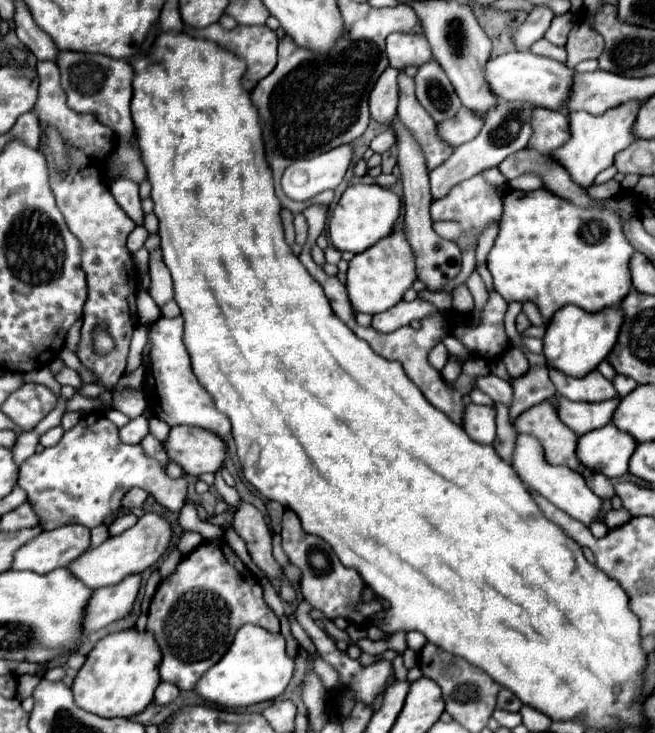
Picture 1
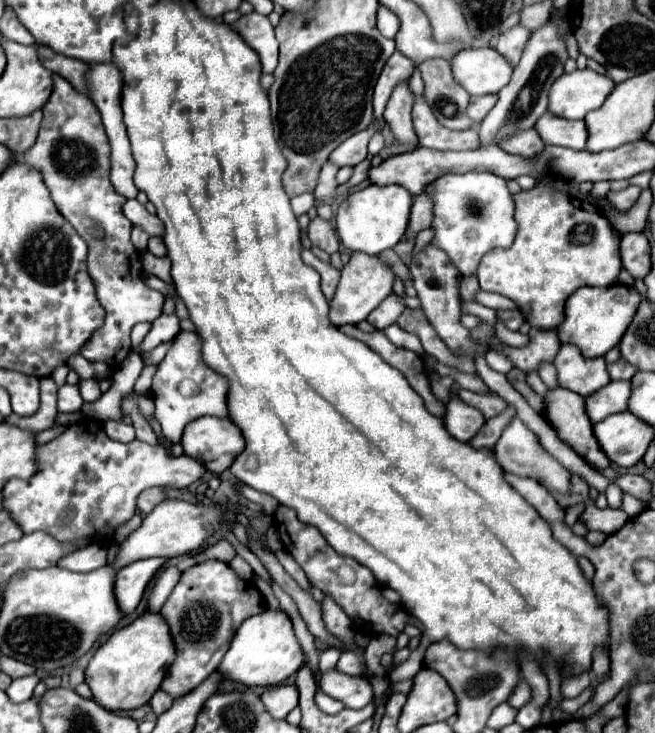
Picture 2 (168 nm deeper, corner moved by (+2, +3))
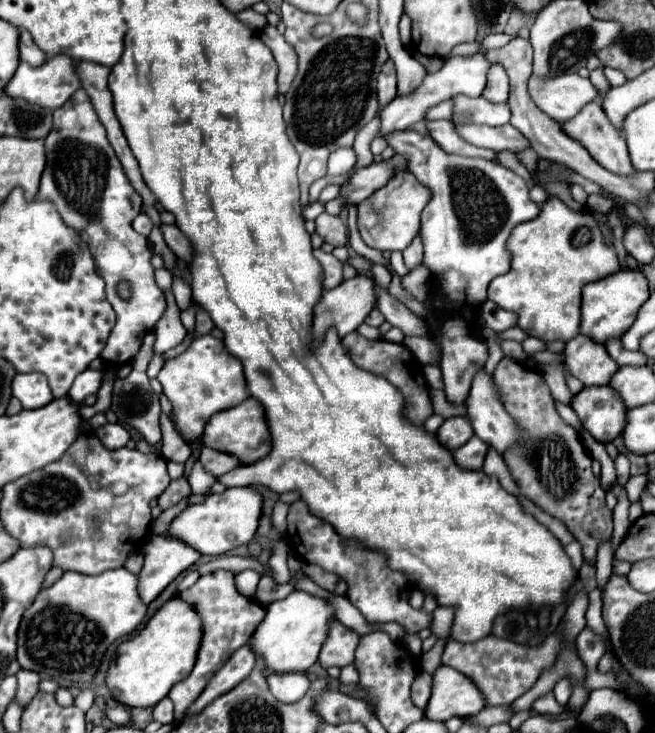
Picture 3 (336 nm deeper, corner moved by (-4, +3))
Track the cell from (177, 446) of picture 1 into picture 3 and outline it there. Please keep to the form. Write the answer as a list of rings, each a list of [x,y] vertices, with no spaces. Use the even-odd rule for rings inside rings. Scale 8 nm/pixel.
[[[248,397],[246,401],[242,401],[236,407],[230,407],[218,415],[214,415],[204,429],[204,437],[202,437],[204,445],[212,447],[212,449],[220,449],[224,453],[232,453],[242,461],[258,461],[262,457],[266,457],[270,453],[270,431],[268,431],[268,423],[266,423],[266,415],[264,415],[264,407],[260,401]]]

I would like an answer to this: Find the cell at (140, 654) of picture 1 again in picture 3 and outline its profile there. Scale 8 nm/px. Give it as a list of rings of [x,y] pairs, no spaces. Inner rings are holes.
[[[172,597],[156,611],[136,637],[124,641],[116,649],[106,675],[106,685],[112,691],[112,697],[126,707],[154,707],[178,681],[190,675],[200,641],[202,621],[198,611],[194,611],[194,605],[182,601],[180,597]]]

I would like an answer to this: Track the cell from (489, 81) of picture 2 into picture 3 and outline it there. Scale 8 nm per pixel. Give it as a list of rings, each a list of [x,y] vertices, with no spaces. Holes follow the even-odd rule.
[[[476,53],[476,55],[458,55],[458,57],[446,59],[442,69],[438,69],[438,73],[428,73],[426,75],[426,81],[422,81],[422,85],[418,87],[418,93],[410,93],[408,97],[396,97],[394,101],[390,101],[390,105],[386,105],[382,109],[380,135],[412,127],[414,123],[418,123],[426,117],[428,109],[432,109],[434,105],[438,105],[442,101],[448,101],[456,95],[468,95],[468,97],[482,95],[482,91],[486,87],[488,69],[490,69],[490,63],[480,53]]]

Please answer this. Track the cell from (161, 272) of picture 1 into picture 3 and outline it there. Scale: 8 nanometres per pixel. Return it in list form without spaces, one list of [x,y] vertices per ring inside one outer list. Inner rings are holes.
[[[84,89],[76,91],[66,105],[54,111],[54,129],[46,137],[46,169],[40,181],[38,199],[52,201],[68,227],[78,231],[94,257],[96,273],[106,281],[106,297],[116,311],[116,325],[100,357],[112,365],[130,361],[142,337],[154,329],[166,311],[164,291],[154,281],[154,267],[150,263],[152,251],[148,239],[132,229],[134,217],[142,209],[142,199],[130,185],[114,149],[106,139],[106,131],[94,113],[90,97]],[[120,281],[132,283],[132,299],[124,301],[116,293]]]

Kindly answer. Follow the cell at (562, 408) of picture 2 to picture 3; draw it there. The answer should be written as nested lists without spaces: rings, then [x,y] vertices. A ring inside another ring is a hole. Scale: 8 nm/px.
[[[602,385],[598,389],[584,387],[578,395],[574,395],[572,407],[584,429],[600,443],[614,441],[626,427],[628,407],[610,385]]]

